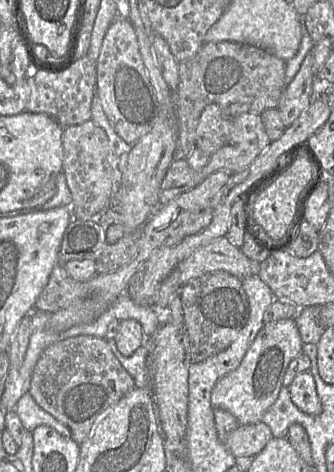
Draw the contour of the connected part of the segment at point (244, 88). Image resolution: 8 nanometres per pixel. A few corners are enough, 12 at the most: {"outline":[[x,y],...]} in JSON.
{"outline":[[204,43],[178,62],[177,157],[203,110],[277,108],[286,61],[259,47]]}

